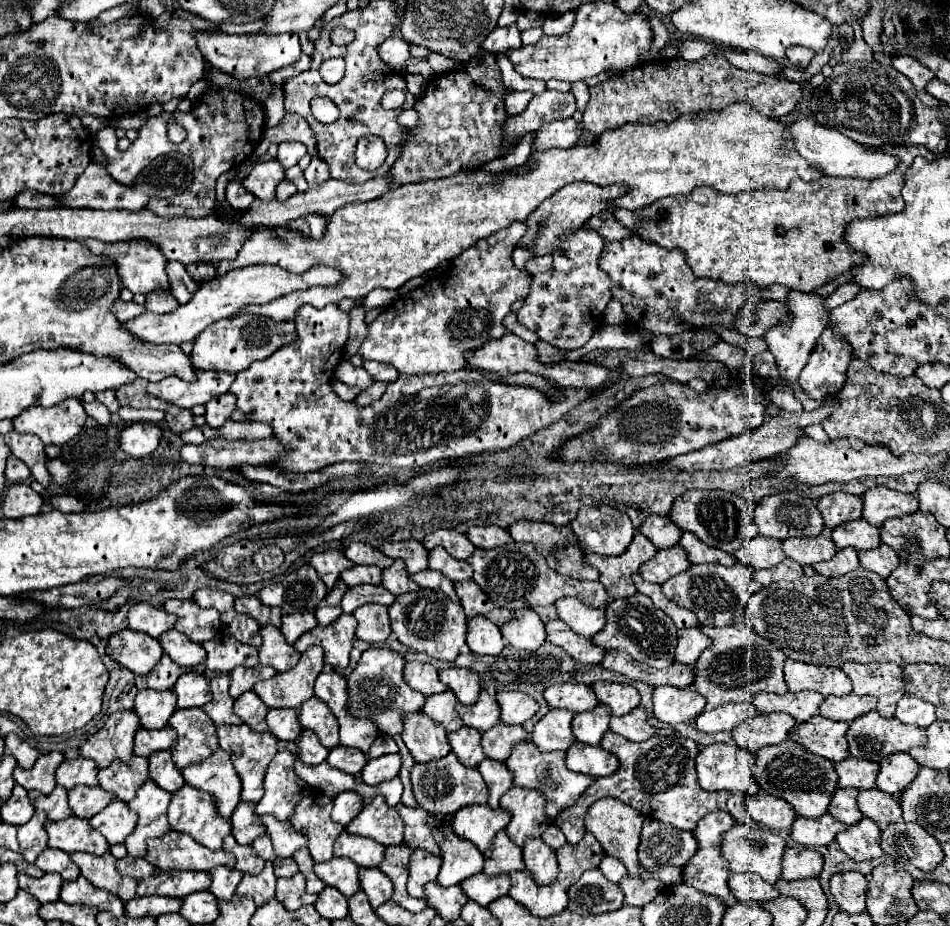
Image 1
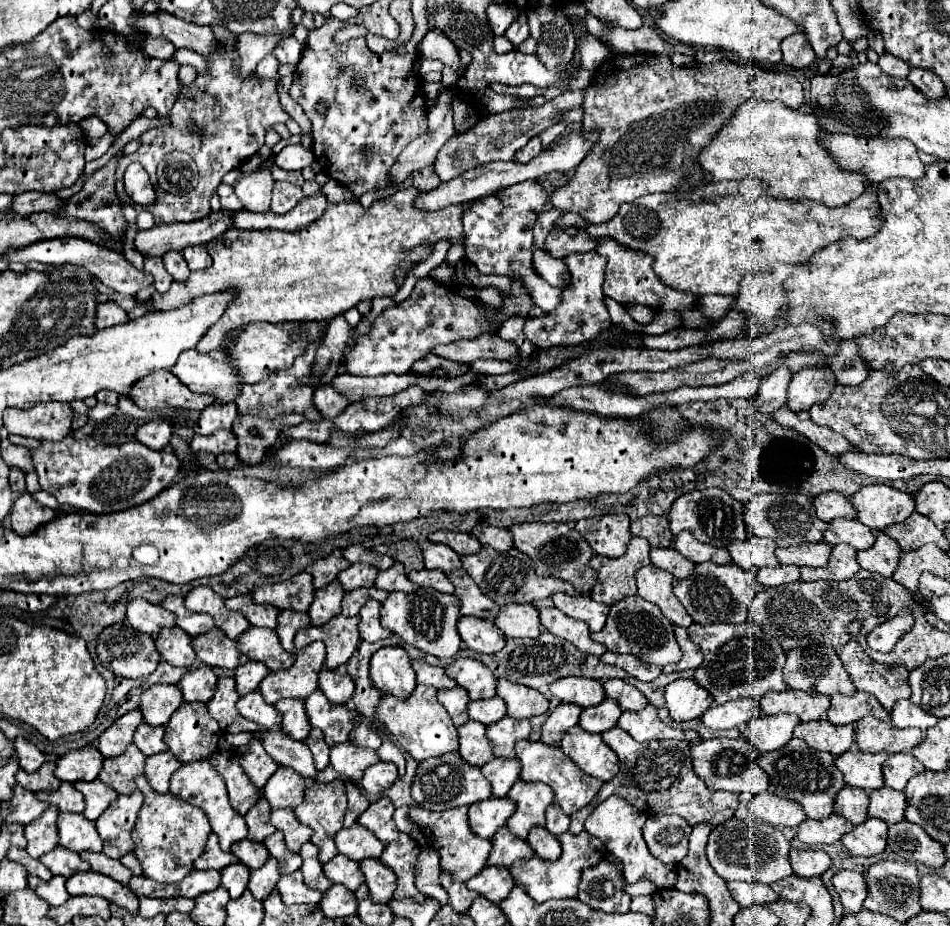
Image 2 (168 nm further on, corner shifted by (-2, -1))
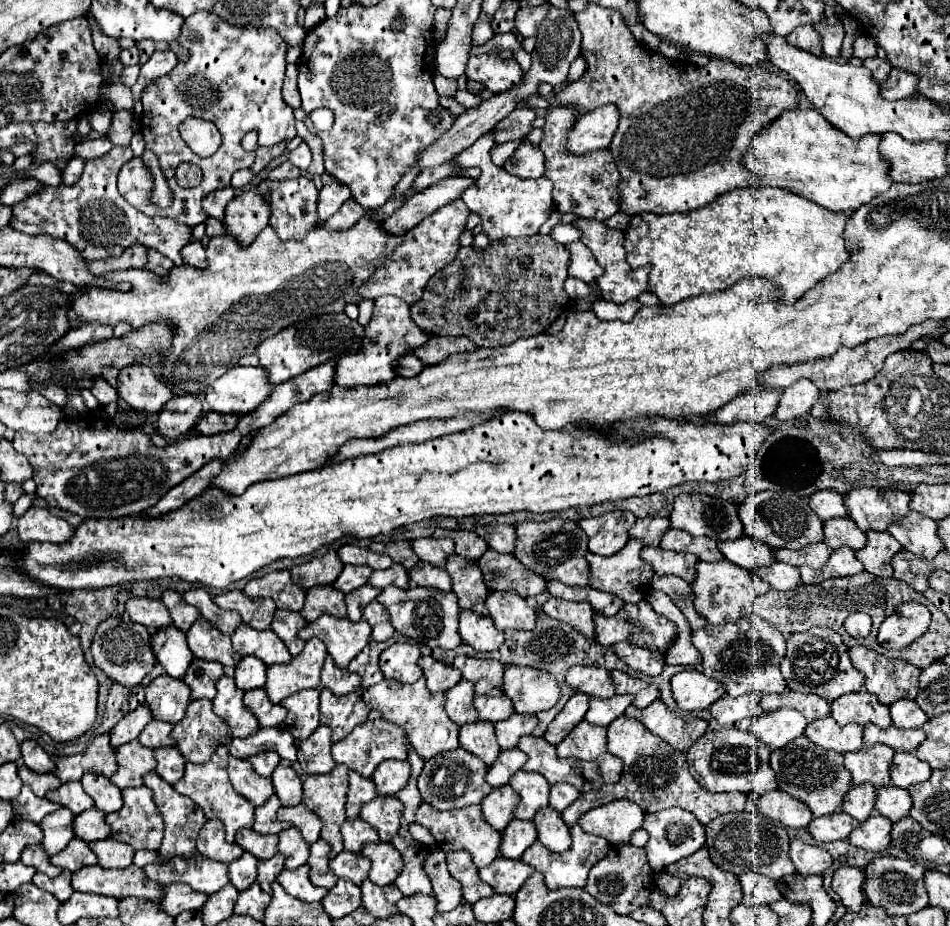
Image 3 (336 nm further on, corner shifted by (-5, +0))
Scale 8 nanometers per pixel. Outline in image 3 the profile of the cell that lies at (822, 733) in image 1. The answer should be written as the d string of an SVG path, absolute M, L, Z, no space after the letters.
M831 716L813 720L805 728L805 736L821 748L837 750L841 754L863 748L863 728L859 724L839 726Z

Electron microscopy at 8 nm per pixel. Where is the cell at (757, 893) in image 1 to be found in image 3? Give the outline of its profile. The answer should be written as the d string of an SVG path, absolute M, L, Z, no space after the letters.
M745 872L739 876L743 886L743 904L755 906L755 904L771 904L783 898L783 894L777 888L777 882L761 876L759 872Z

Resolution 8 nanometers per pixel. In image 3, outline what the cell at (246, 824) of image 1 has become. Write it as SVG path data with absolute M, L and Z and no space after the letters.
M273 794L265 804L261 804L261 808L255 808L255 824L253 830L259 834L279 834L281 830L289 828L289 822L279 822L275 818L277 810L281 806L281 800Z

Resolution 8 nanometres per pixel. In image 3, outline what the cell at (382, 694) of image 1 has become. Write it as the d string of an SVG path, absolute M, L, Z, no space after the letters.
M397 642L381 652L379 668L385 674L385 678L393 678L393 680L411 684L423 676L419 658L421 658L421 652L415 644Z

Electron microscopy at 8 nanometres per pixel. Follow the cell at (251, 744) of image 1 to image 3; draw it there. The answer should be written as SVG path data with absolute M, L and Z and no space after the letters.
M259 752L259 754L255 754L253 758L249 758L249 762L253 764L253 768L255 768L255 772L259 774L259 776L265 776L265 778L269 778L271 774L273 774L273 770L277 768L277 764L279 764L279 756L277 756L277 752Z

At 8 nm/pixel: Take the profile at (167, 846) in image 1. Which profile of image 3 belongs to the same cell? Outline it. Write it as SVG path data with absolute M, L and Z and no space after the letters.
M217 818L207 820L201 828L196 839L196 848L203 856L227 864L237 860L243 854L243 850L237 844L229 844L225 840L225 828Z

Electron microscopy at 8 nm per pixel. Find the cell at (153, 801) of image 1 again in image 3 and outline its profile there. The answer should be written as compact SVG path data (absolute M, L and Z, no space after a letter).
M149 772L145 776L145 786L149 786L153 790L153 798L155 798L155 804L165 820L165 838L163 838L163 844L159 848L159 854L163 860L171 860L173 856L191 856L197 852L195 848L195 838L201 830L201 826L207 822L207 818L203 816L201 808L197 808L197 804L193 804L193 800L189 800L187 796L179 794L173 790L171 784L165 784L165 780L157 774L157 772Z

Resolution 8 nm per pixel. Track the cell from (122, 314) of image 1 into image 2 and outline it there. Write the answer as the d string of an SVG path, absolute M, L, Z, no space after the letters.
M104 301L98 303L98 317L96 317L96 327L106 329L118 323L124 323L128 319L128 313L114 301Z

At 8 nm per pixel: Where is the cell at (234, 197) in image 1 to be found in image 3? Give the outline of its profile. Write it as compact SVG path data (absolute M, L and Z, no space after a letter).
M229 186L229 188L221 188L217 192L209 192L203 200L201 200L201 206L205 210L205 214L209 218L215 218L215 220L221 220L221 216L225 216L225 206L229 204L229 200L235 196L235 190Z

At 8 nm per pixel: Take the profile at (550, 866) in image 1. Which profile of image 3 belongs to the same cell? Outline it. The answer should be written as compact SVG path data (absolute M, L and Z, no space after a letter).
M551 806L541 808L541 812L533 818L539 840L551 850L551 852L565 852L571 844L571 834L567 824L563 822L561 814L555 812Z

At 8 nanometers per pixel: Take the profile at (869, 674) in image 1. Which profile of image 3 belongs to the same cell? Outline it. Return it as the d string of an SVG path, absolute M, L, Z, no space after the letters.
M865 646L849 648L851 662L865 674L865 690L875 694L881 704L893 704L899 698L915 698L919 692L921 670L909 662L893 660Z

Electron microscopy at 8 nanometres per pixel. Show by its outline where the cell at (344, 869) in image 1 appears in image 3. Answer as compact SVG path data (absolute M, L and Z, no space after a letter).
M339 852L337 858L331 860L331 870L345 880L351 880L353 884L361 886L361 882L369 876L369 858L355 852Z

